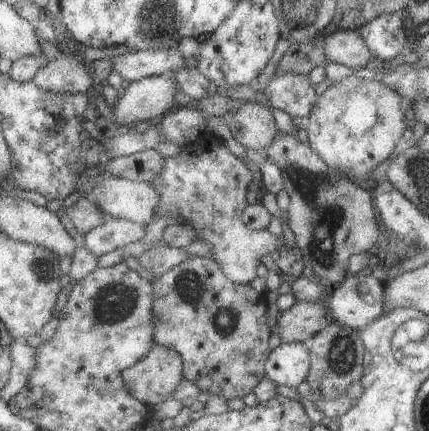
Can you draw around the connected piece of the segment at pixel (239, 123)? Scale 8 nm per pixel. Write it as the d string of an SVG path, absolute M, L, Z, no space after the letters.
M247 102L240 112L227 118L227 125L236 140L246 149L267 155L266 150L279 138L280 128L272 114L272 107Z

